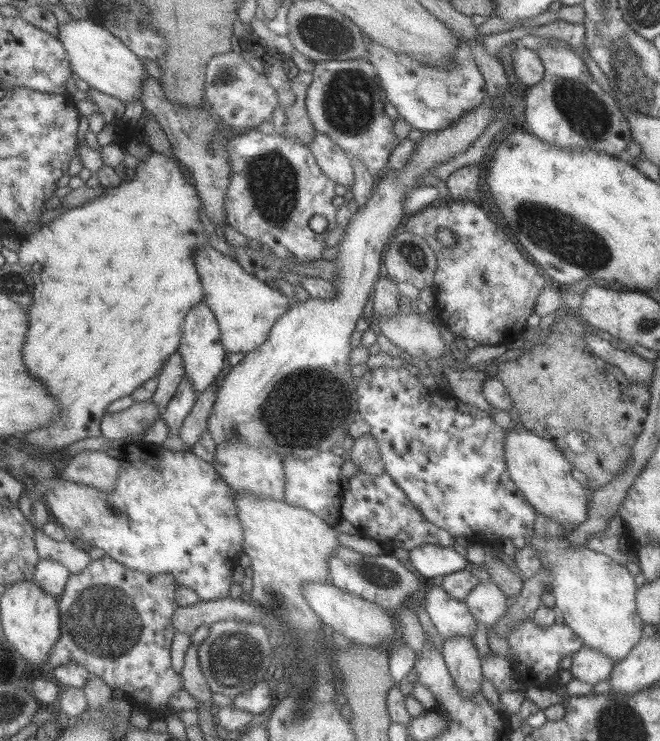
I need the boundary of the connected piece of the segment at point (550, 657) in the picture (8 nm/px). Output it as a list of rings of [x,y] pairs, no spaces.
[[[523,619],[514,628],[510,628],[506,641],[511,652],[506,658],[512,663],[517,680],[523,689],[527,686],[543,688],[558,683],[560,660],[572,656],[583,646],[582,641],[559,620],[547,628],[540,628],[529,619]]]

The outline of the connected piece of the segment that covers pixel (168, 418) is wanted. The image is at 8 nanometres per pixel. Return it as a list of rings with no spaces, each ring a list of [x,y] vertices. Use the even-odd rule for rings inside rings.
[[[185,374],[176,396],[169,403],[167,409],[163,411],[163,418],[169,428],[169,436],[178,436],[180,434],[180,429],[191,410],[193,410],[198,395],[193,381],[189,379],[189,375]]]

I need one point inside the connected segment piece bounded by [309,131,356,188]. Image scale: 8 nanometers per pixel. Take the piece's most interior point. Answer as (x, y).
(337, 164)

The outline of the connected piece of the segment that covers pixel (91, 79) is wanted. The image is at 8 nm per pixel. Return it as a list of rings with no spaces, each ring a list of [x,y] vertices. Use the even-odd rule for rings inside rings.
[[[91,18],[71,20],[60,25],[59,40],[67,48],[75,76],[93,88],[118,98],[125,105],[143,100],[143,83],[149,77],[144,60],[107,27]]]

